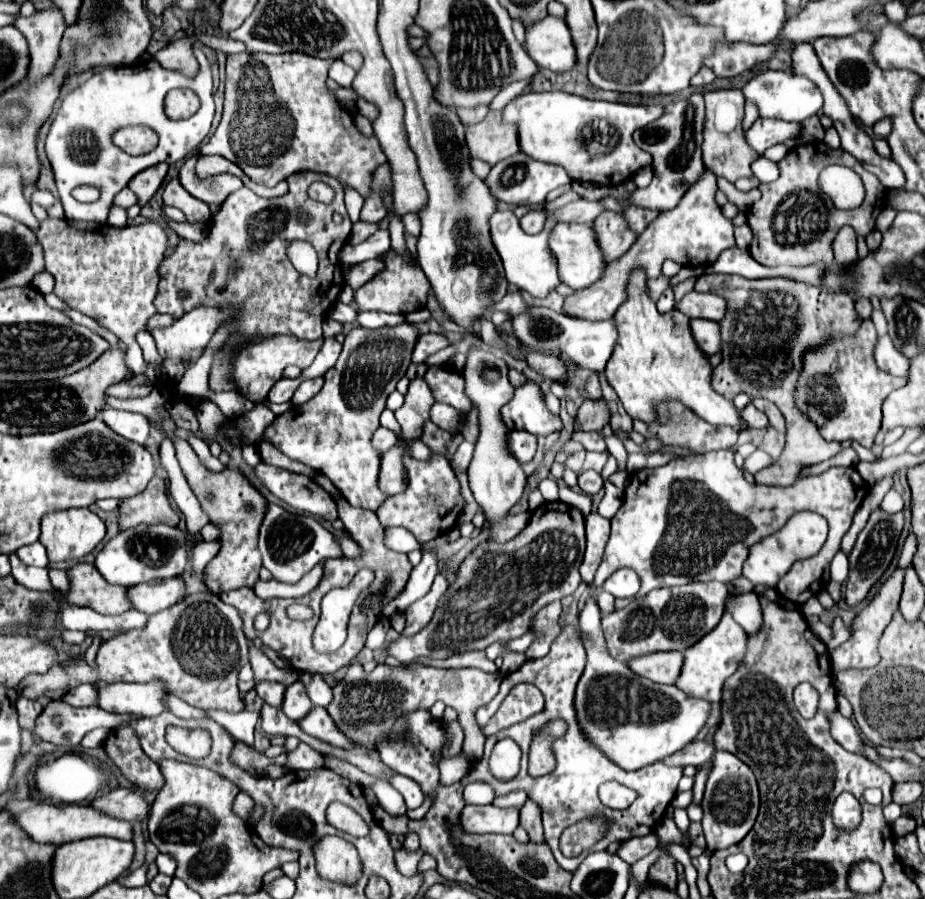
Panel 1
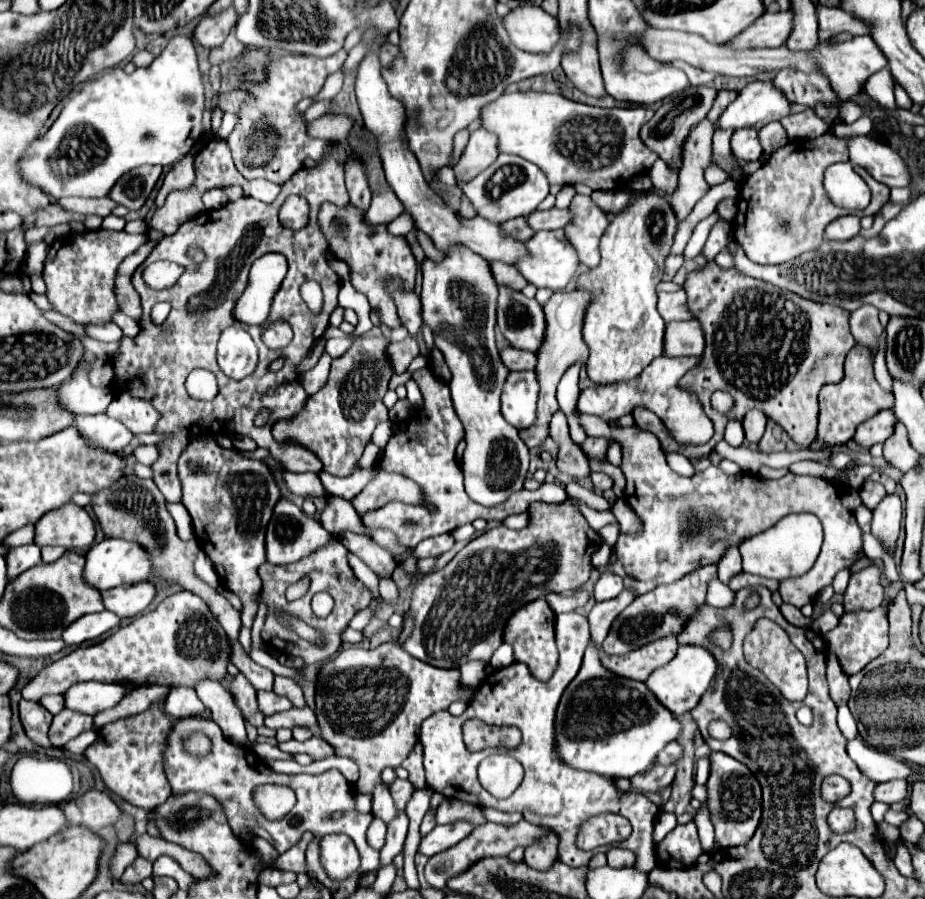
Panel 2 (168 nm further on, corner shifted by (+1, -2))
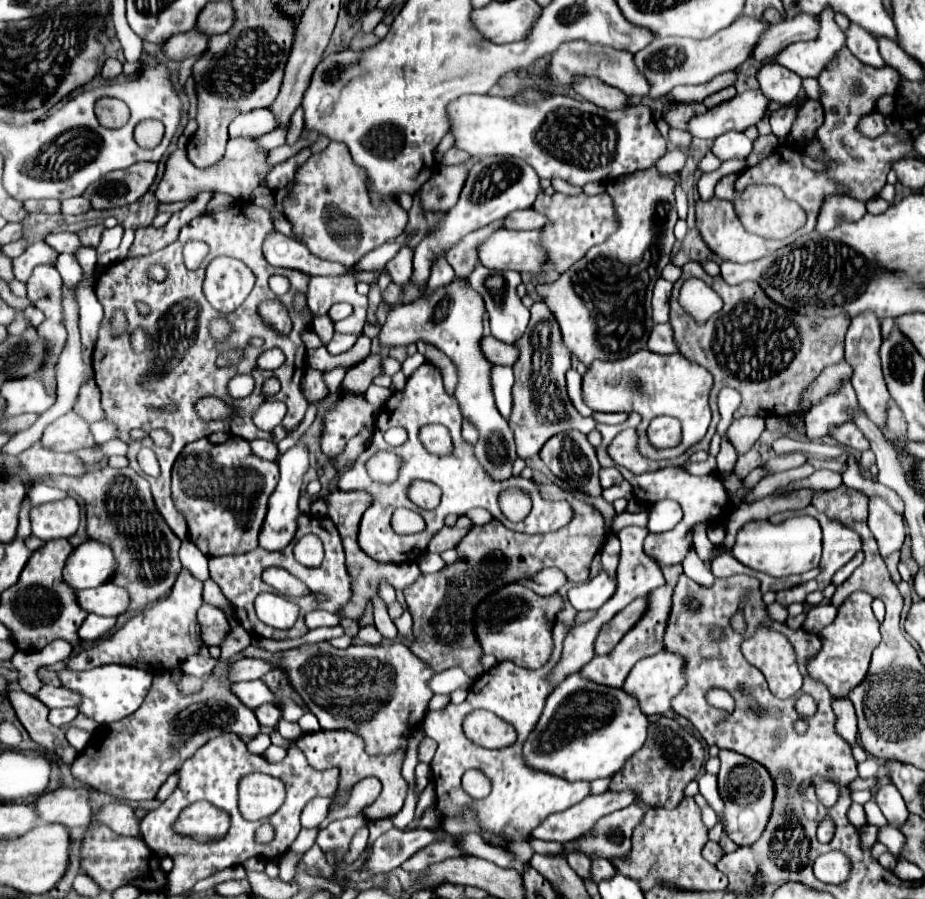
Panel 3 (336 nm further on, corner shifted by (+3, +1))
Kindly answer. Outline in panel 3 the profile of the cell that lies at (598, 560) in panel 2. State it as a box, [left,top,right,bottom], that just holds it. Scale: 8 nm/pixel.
[568,571,614,611]

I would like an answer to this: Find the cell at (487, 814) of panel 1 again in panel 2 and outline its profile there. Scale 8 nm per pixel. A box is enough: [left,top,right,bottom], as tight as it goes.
[420,820,476,856]

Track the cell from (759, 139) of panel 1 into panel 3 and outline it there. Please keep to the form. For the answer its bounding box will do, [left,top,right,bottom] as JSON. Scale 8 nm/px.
[712,131,752,161]

